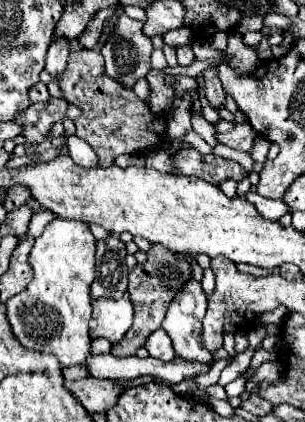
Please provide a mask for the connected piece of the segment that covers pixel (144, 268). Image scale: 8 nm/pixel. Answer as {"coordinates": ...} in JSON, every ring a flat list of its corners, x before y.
{"coordinates":[[159,244,151,246,151,250,147,252,147,262,137,264,129,272,129,292,131,292,131,302,135,306,135,320,133,320,133,326,123,336,123,340,111,348,113,356,133,356,137,348,145,344,147,336,157,328,161,328,169,302,175,298,177,290,189,278,191,278,191,266,185,260,175,258,173,252,167,252,167,248,159,248]]}

